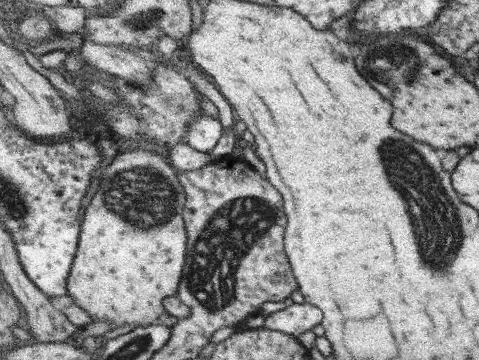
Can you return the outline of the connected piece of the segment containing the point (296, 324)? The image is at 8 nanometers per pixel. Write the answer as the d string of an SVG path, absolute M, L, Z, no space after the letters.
M293 303L284 310L268 315L264 328L289 333L294 337L312 331L323 322L323 311L310 303Z

